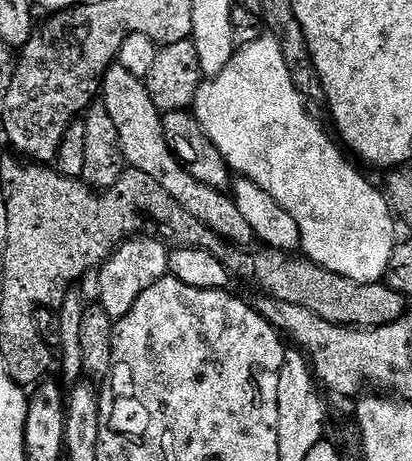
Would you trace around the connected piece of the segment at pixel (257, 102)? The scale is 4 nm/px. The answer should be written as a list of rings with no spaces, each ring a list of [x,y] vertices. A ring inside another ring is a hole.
[[[262,33],[259,39],[254,39],[251,43],[244,44],[243,47],[241,44],[241,46],[235,50],[232,61],[228,61],[224,73],[207,78],[202,82],[194,98],[192,113],[200,121],[204,133],[208,133],[212,145],[216,145],[216,149],[220,149],[220,153],[226,158],[226,163],[229,165],[231,172],[237,173],[241,178],[252,180],[256,185],[260,185],[260,189],[264,189],[264,193],[271,195],[272,198],[288,212],[292,217],[292,221],[296,221],[296,225],[300,229],[300,237],[302,238],[300,251],[305,258],[312,260],[316,265],[320,265],[332,273],[340,273],[340,277],[348,277],[357,283],[377,283],[385,280],[386,270],[392,261],[392,253],[396,246],[396,238],[394,239],[394,223],[396,224],[396,216],[394,212],[390,210],[390,204],[385,194],[383,194],[379,188],[377,191],[377,189],[349,163],[351,160],[344,154],[343,148],[339,146],[333,138],[330,140],[329,137],[322,132],[321,125],[306,112],[306,103],[302,100],[302,95],[298,92],[297,85],[294,84],[294,75],[290,71],[293,70],[291,64],[286,62],[284,53],[280,49],[280,41],[276,41],[276,37],[272,34]]]

